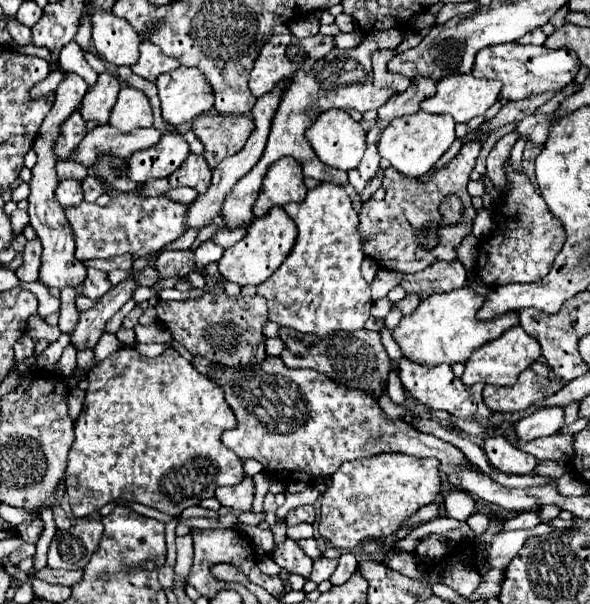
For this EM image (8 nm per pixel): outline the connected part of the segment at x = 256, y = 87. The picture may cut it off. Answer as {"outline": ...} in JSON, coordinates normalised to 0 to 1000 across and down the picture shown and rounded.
{"outline":[[[534,56],[527,63],[514,63],[514,66],[503,66],[503,63],[490,63],[490,76],[480,76],[480,73],[463,73],[463,70],[453,70],[446,73],[446,79],[439,83],[439,93],[432,99],[432,109],[425,116],[425,129],[422,129],[422,146],[429,152],[429,159],[446,159],[453,156],[480,126],[493,129],[503,116],[524,116],[527,106],[541,96],[547,96],[551,89],[558,89],[558,83],[564,79],[564,66],[561,60],[547,60],[547,56]]]}

